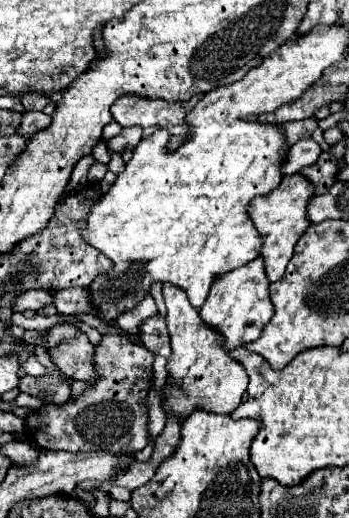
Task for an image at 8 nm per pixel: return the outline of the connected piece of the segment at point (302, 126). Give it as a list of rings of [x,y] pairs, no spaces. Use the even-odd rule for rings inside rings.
[[[310,117],[310,119],[302,119],[302,121],[282,123],[278,127],[282,127],[282,133],[286,135],[286,143],[288,143],[288,147],[292,147],[298,139],[304,139],[304,137],[310,137],[312,135],[314,123],[318,125],[318,121],[314,121],[314,117]]]

